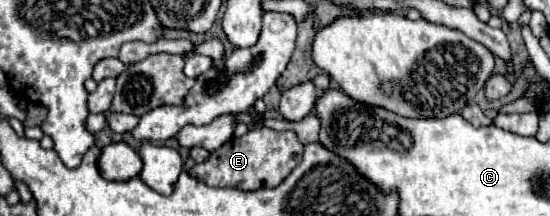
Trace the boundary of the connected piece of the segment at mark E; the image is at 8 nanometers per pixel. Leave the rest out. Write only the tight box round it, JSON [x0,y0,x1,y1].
[189,127,303,191]

